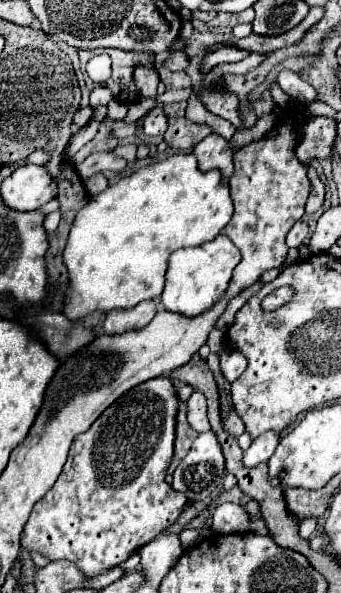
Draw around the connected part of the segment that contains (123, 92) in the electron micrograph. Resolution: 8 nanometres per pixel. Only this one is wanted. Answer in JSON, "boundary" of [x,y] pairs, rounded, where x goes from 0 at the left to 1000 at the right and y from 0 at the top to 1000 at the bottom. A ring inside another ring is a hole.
{"boundary":[[[346,81],[223,84],[223,88],[235,91],[240,118],[246,118],[246,108],[282,91],[317,91],[328,98],[328,128],[311,138],[311,145],[328,152],[334,165],[352,172],[399,172],[411,162],[405,145],[387,135],[387,118],[399,111],[446,111],[452,115],[452,88],[364,88]]]}

